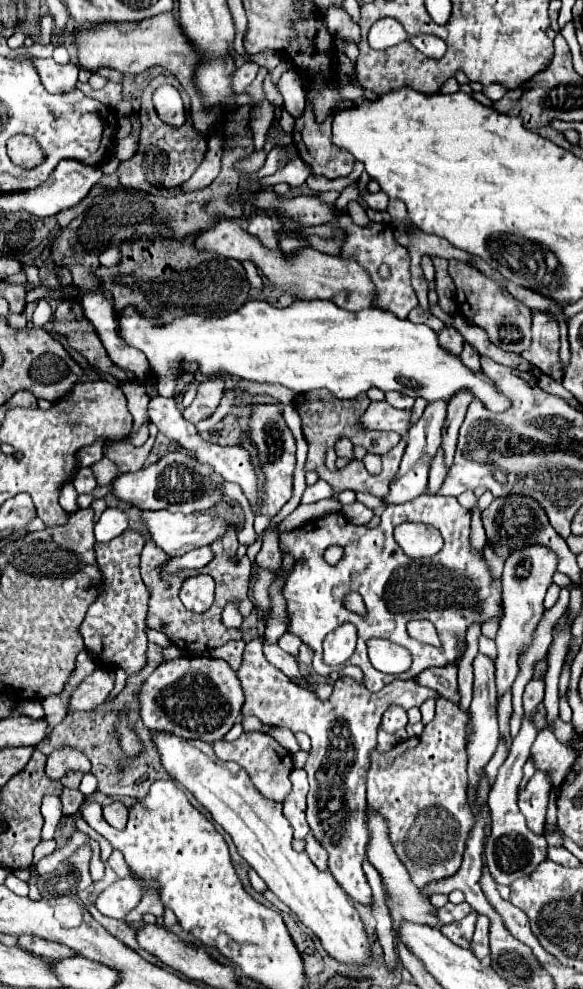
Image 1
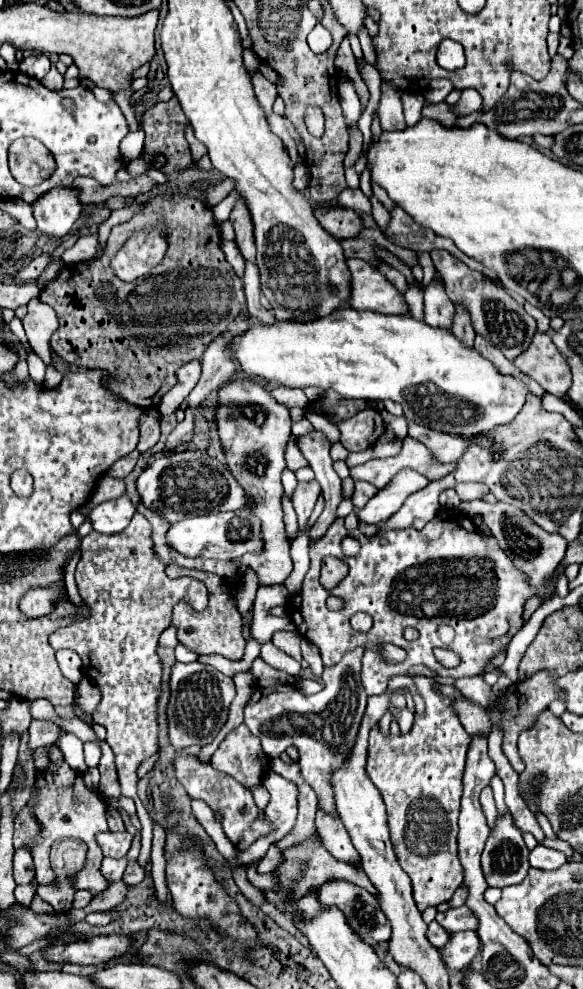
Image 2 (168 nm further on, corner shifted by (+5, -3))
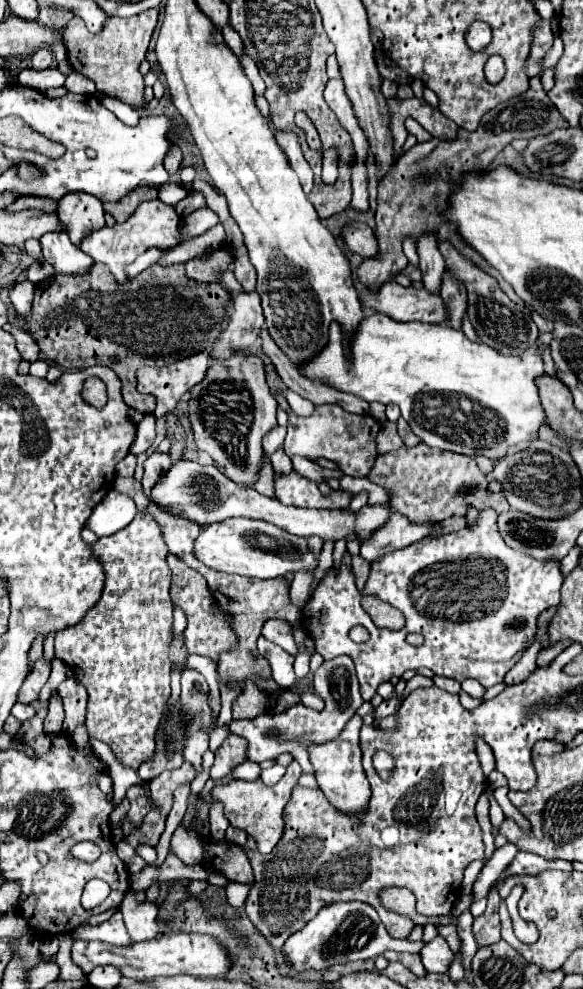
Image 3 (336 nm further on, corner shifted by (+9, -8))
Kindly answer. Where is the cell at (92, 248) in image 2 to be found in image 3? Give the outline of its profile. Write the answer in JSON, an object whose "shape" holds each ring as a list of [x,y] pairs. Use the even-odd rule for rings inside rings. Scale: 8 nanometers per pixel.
{"shape":[[[160,199],[146,201],[132,213],[132,217],[126,223],[116,225],[116,227],[104,227],[100,231],[94,231],[86,239],[82,239],[80,249],[86,255],[90,255],[94,261],[104,263],[110,269],[110,273],[114,275],[114,279],[122,285],[122,283],[130,281],[126,275],[126,267],[130,263],[134,263],[136,257],[140,253],[144,253],[148,247],[158,247],[158,245],[160,247],[174,247],[180,243],[178,225],[180,225],[180,217],[178,217],[174,207],[162,203]]]}

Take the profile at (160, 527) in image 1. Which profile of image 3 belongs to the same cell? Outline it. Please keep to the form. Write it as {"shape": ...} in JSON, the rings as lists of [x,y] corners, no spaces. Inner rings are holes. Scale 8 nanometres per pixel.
{"shape":[[[244,517],[224,519],[220,523],[212,523],[204,527],[194,541],[194,555],[198,561],[202,561],[204,565],[216,571],[250,575],[258,579],[282,577],[286,571],[314,569],[318,565],[318,561],[308,553],[306,539],[294,537],[292,533],[272,523],[260,519],[244,519]]]}

